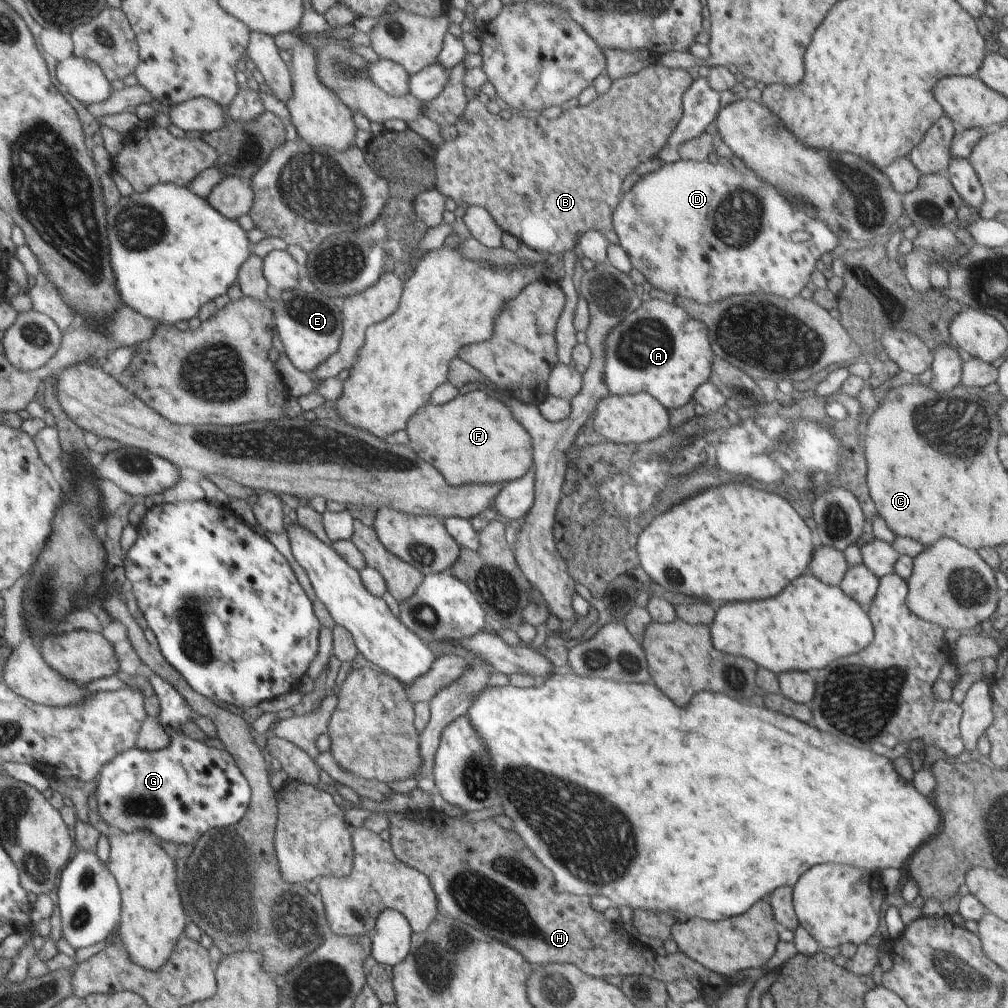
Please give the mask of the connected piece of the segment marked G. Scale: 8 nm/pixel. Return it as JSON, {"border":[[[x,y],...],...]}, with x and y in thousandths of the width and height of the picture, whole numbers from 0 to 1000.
{"border":[[[157,669],[147,675],[158,694],[157,716],[166,726],[169,738],[155,746],[127,743],[103,759],[94,786],[97,808],[114,825],[131,827],[145,823],[159,835],[193,838],[202,827],[212,822],[228,822],[244,810],[249,780],[224,743],[204,740],[181,728],[181,720],[192,708],[186,693]]]}

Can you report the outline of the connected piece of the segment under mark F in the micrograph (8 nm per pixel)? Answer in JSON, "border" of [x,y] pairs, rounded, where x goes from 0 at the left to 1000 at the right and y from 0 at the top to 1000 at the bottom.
{"border":[[[470,387],[442,399],[418,403],[405,417],[402,426],[406,435],[407,446],[415,450],[417,456],[426,458],[442,478],[454,483],[467,480],[499,480],[518,474],[529,462],[529,438],[524,427],[512,419],[508,407],[496,399],[492,393]]]}

